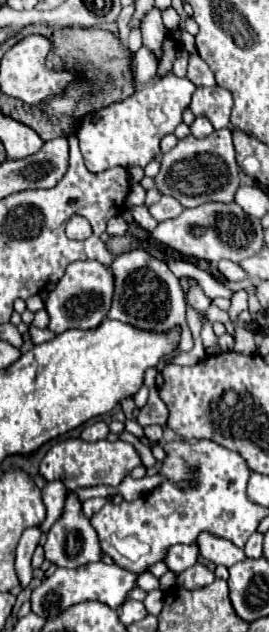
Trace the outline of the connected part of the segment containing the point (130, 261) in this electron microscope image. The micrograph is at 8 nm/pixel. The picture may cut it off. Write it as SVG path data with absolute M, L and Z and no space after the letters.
M134 249L114 259L112 271L116 277L116 291L114 291L114 301L108 317L152 333L170 333L170 329L178 329L182 333L180 337L182 351L190 351L192 335L190 329L186 329L184 291L180 287L178 277L174 277L168 265L142 249Z

